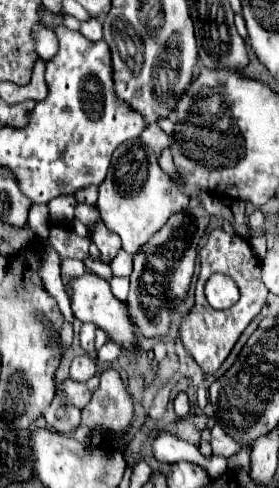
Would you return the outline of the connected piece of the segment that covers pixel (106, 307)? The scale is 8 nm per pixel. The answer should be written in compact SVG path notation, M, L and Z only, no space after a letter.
M86 272L84 276L76 278L72 282L72 312L74 316L80 320L80 322L92 322L94 326L102 328L108 338L120 346L122 352L126 352L126 356L130 358L130 362L136 362L136 356L138 356L138 326L132 322L130 318L130 312L126 308L126 302L118 300L112 290L110 290L110 284L102 278L98 278L96 274L92 272Z

